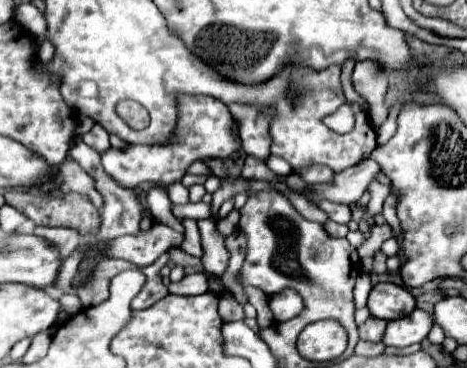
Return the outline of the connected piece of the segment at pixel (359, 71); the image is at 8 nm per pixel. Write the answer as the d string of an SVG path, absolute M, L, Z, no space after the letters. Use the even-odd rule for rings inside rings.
M362 61L362 63L356 63L350 79L352 79L356 93L362 95L370 103L370 107L372 107L372 127L378 129L388 117L388 111L384 107L388 73L384 73L376 63Z

